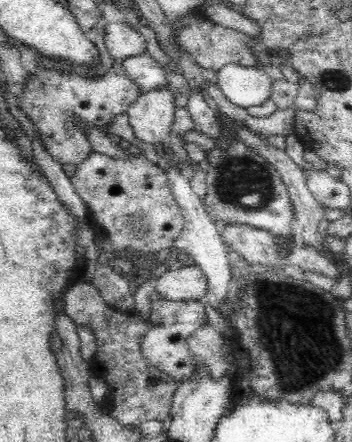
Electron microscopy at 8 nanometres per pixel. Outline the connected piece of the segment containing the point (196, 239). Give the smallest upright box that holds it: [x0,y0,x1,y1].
[150,168,231,310]

